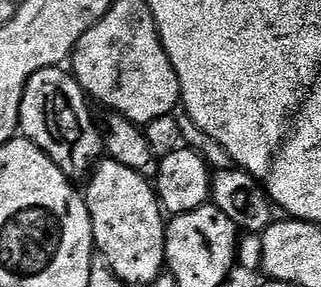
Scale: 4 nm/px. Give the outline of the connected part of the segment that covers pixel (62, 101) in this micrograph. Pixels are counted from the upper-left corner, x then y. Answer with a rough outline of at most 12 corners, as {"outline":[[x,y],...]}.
{"outline":[[63,66],[28,79],[19,134],[73,181],[105,154],[90,100]]}

